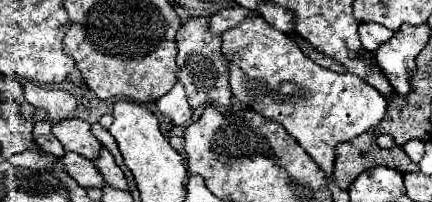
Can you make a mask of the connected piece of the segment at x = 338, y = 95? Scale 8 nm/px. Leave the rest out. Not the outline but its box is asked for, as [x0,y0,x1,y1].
[222,16,386,182]

